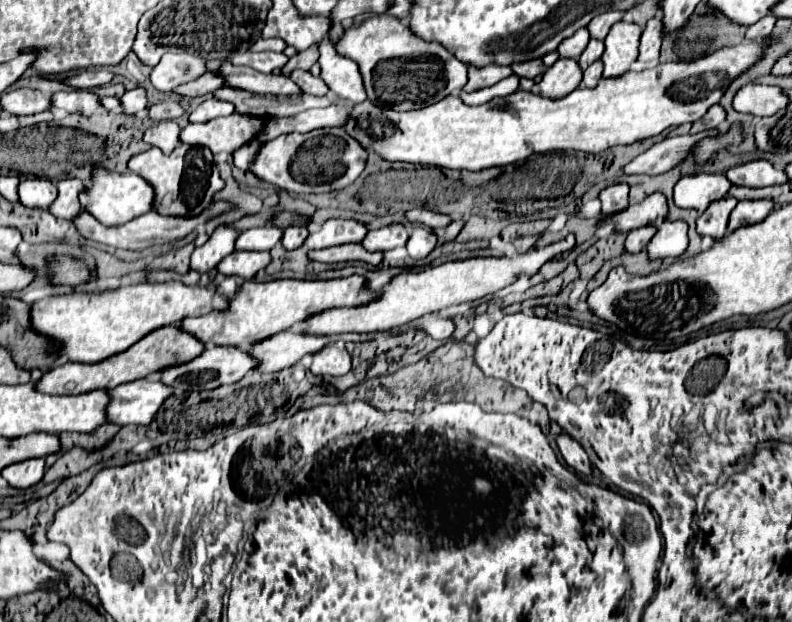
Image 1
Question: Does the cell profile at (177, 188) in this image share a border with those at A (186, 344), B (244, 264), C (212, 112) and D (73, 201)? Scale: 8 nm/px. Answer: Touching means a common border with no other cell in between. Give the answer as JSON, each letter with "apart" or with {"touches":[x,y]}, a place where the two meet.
{"A":"apart","B":"apart","C":"apart","D":"apart"}

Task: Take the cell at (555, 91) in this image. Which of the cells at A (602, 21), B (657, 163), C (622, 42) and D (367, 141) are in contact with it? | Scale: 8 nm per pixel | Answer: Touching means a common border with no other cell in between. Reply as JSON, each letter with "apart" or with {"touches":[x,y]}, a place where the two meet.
{"A":"apart","B":"apart","C":"apart","D":{"touches":[555,98]}}

